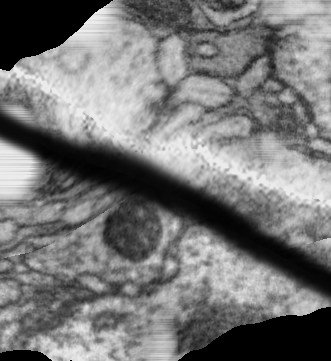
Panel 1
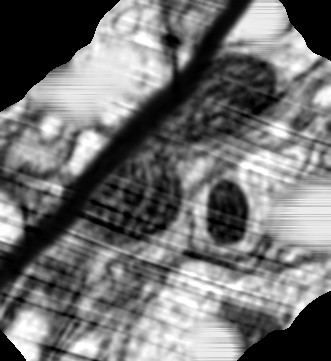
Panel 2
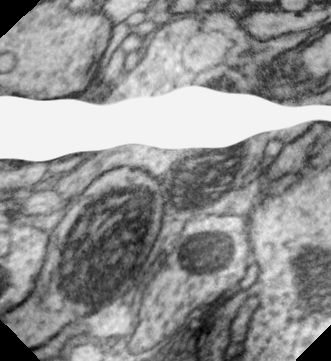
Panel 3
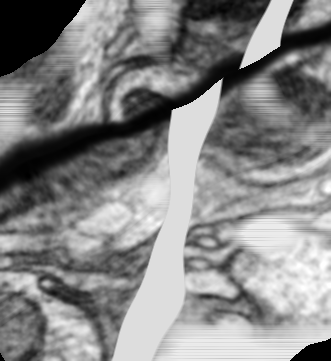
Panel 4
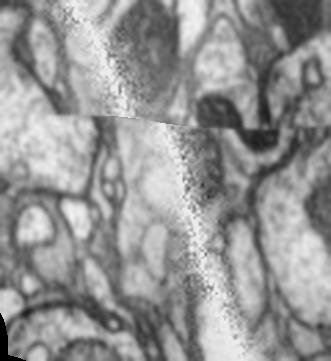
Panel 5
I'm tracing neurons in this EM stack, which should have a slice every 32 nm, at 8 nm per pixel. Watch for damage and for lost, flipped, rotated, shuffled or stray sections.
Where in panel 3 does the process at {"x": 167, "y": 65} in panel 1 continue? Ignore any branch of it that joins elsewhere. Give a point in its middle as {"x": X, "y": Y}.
{"x": 79, "y": 0}

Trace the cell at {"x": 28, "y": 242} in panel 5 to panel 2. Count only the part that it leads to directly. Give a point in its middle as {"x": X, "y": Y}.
{"x": 49, "y": 124}

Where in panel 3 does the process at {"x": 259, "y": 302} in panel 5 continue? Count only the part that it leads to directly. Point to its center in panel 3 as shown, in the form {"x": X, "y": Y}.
{"x": 293, "y": 157}

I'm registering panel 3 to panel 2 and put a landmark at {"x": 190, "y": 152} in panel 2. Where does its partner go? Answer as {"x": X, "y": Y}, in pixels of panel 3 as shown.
{"x": 160, "y": 222}

